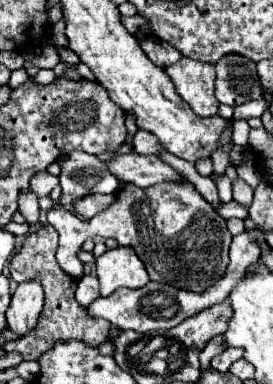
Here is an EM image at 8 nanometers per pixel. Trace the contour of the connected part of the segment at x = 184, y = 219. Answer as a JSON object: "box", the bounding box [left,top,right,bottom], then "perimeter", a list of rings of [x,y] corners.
{"box":[47,182,231,292],"perimeter":[[[169,182],[151,186],[149,190],[125,184],[125,188],[117,194],[115,204],[91,220],[81,220],[77,214],[63,208],[51,208],[47,212],[47,222],[59,232],[57,262],[77,280],[83,276],[84,269],[77,250],[85,240],[95,236],[115,238],[121,246],[135,248],[151,280],[189,292],[205,292],[225,274],[229,264],[231,234],[225,218],[221,218],[189,182]]]}

